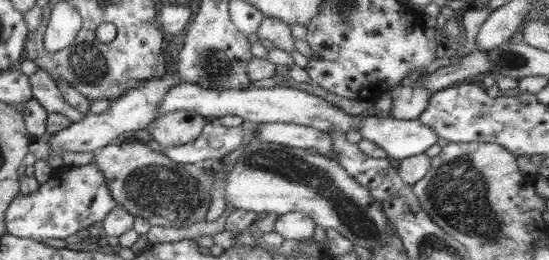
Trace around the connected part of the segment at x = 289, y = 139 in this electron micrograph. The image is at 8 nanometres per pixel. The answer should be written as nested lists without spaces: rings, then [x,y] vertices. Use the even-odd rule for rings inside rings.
[[[266,123],[257,128],[254,141],[276,143],[299,149],[313,149],[318,154],[334,160],[333,139],[329,133],[294,123]]]

